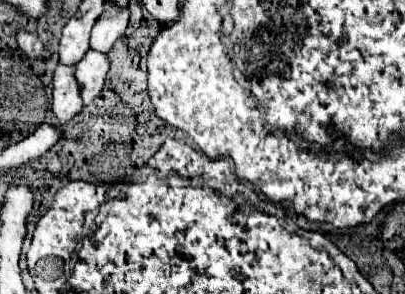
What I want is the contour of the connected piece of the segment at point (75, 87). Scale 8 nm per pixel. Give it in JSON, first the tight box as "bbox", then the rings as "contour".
{"bbox":[53,64,83,124],"contour":[[[59,64],[55,70],[55,78],[53,78],[53,114],[59,120],[59,124],[65,124],[69,120],[73,120],[83,104],[81,104],[81,96],[79,96],[79,84],[75,80],[75,68],[71,66],[63,66]]]}

